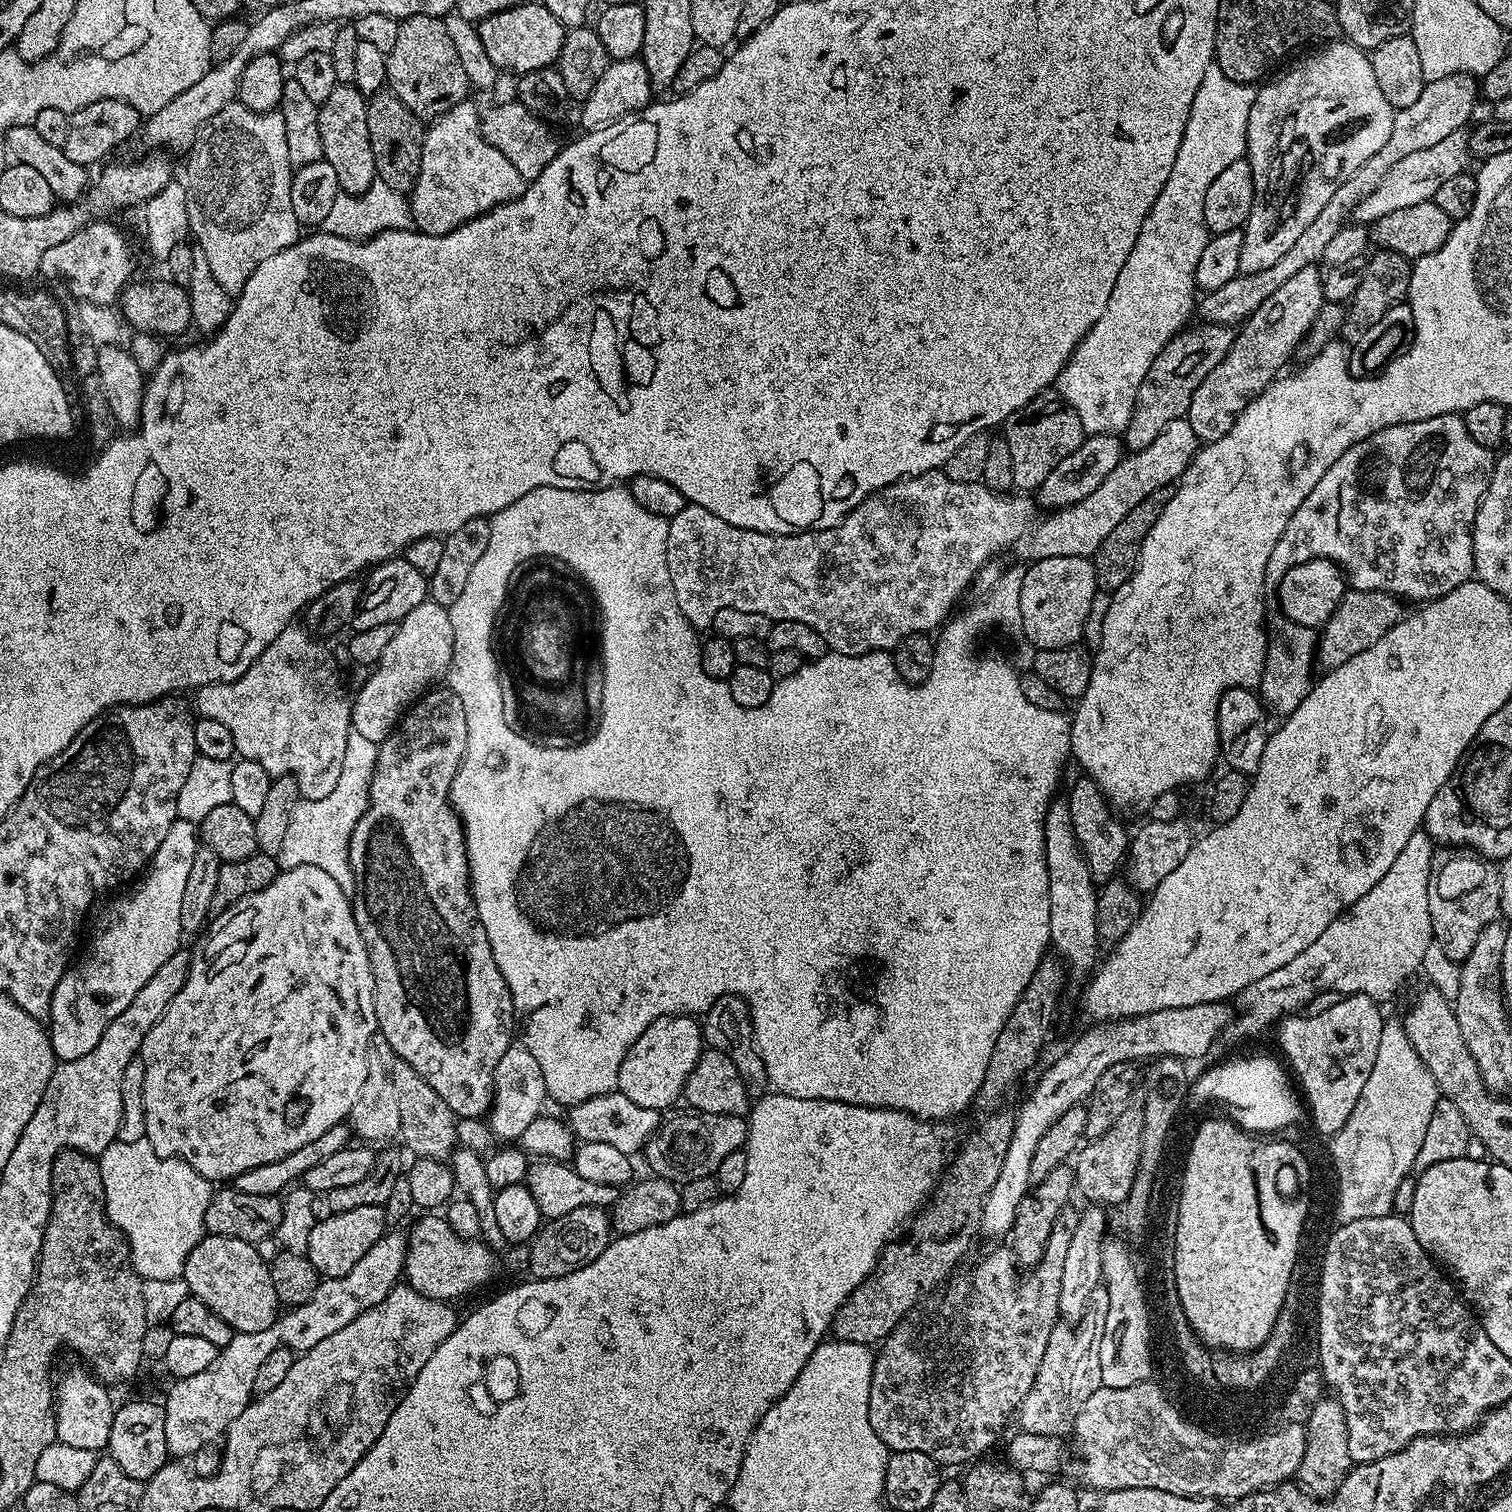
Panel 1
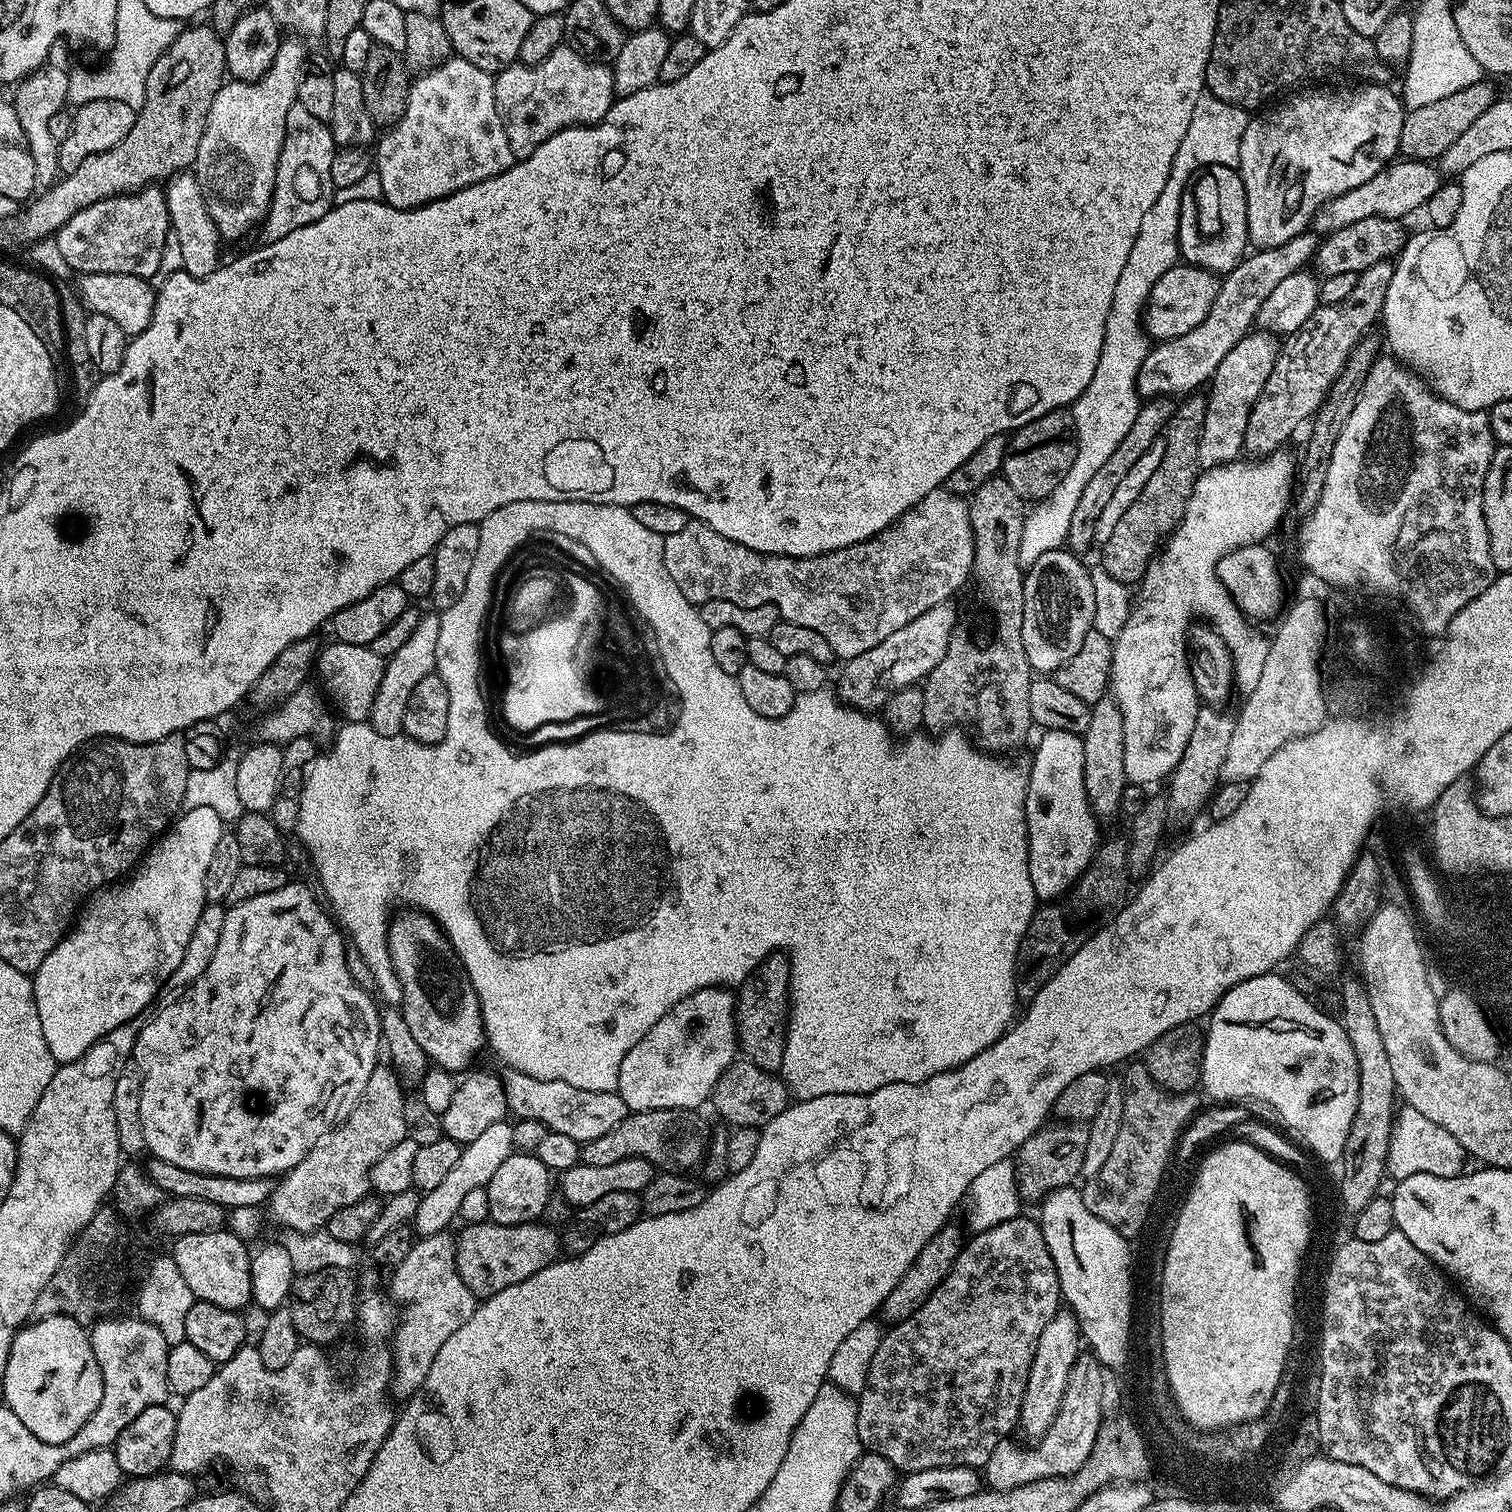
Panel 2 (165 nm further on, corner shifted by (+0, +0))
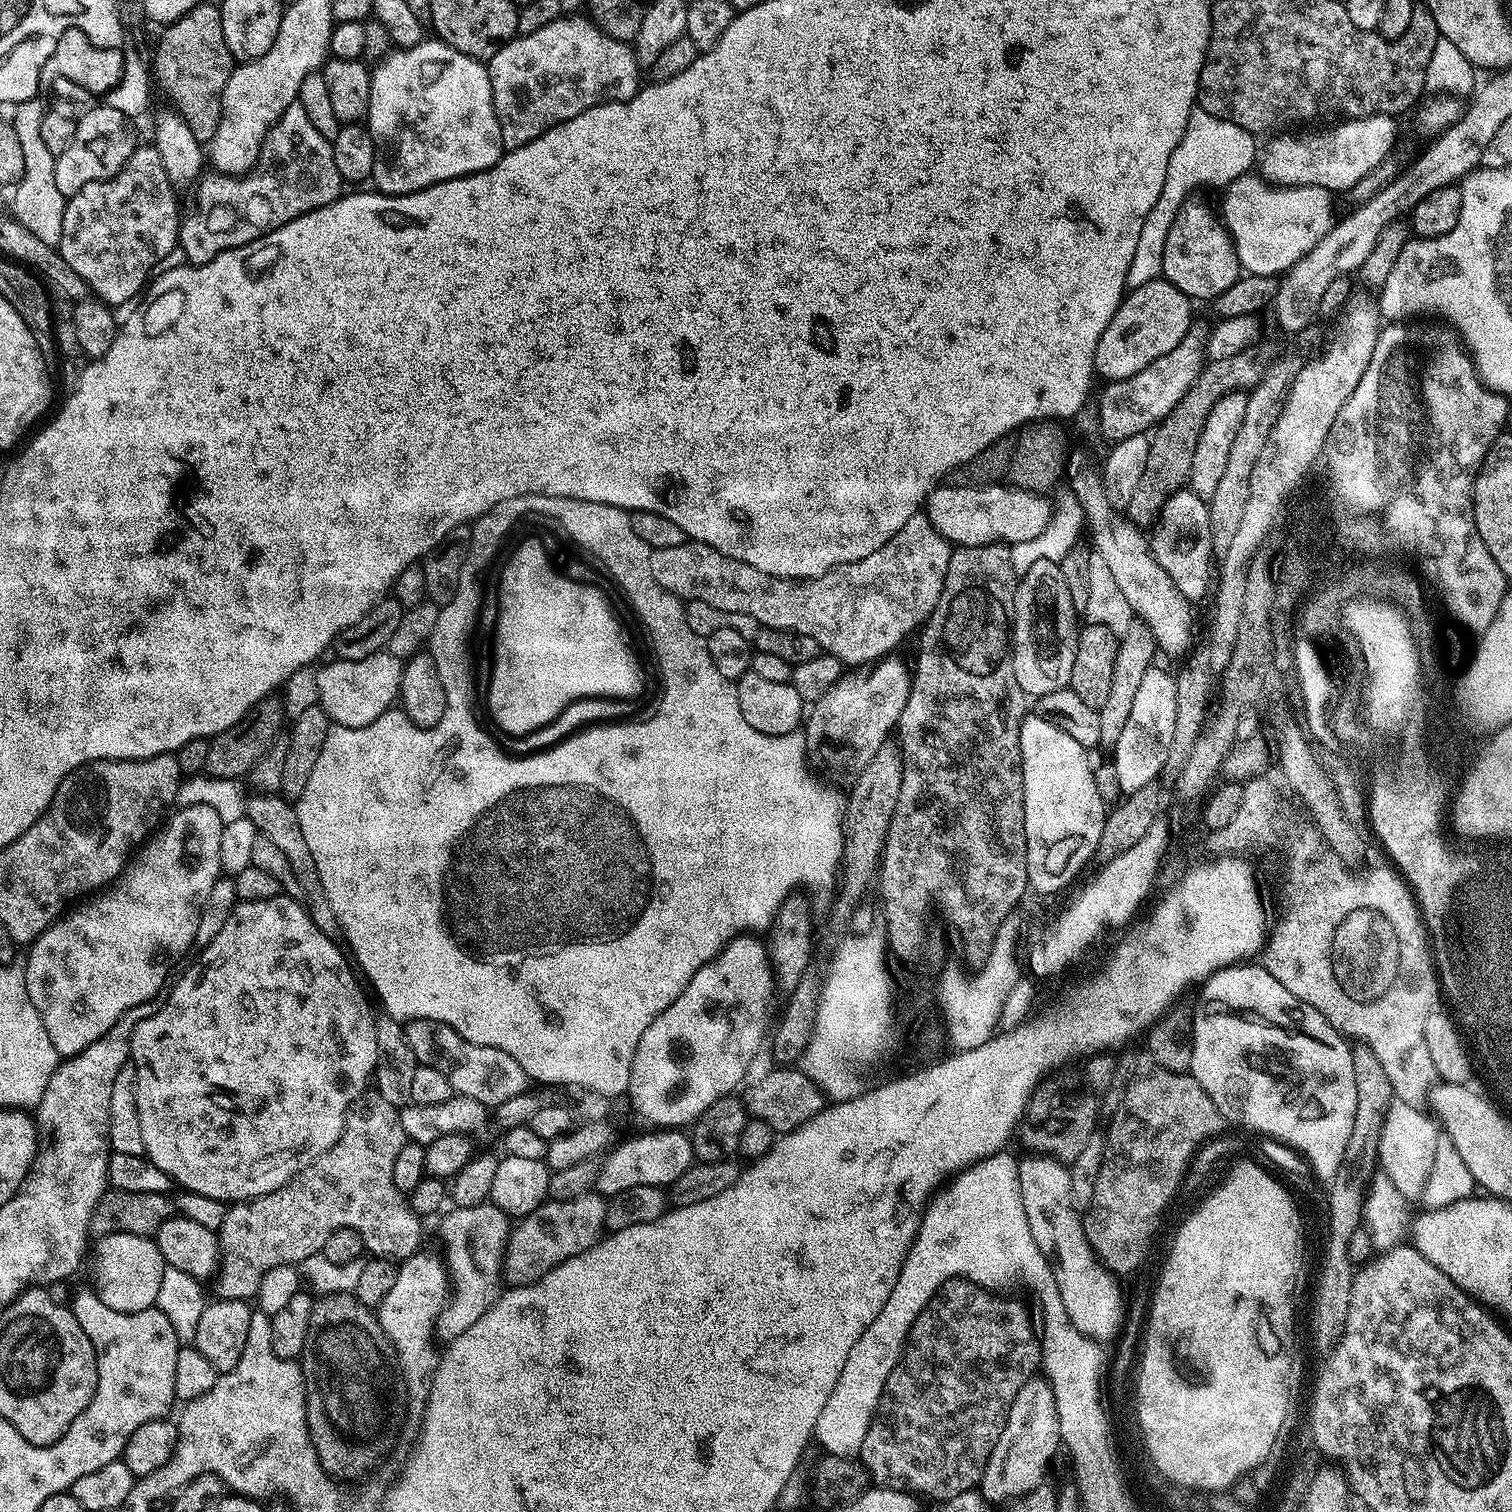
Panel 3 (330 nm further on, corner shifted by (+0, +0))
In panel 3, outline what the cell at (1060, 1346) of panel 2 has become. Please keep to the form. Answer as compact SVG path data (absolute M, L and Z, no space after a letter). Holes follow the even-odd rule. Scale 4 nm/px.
M1033 1378L1024 1383L1018 1392L1014 1403L1007 1415L1006 1426L1003 1427L1002 1434L999 1435L998 1442L995 1443L994 1450L987 1460L986 1470L980 1479L978 1490L987 1503L1004 1502L1008 1498L1020 1500L1031 1493L1034 1489L1043 1485L1043 1480L1056 1450L1060 1448L1060 1427L1058 1426L1057 1408L1054 1402L1053 1390L1047 1381L1040 1378Z

